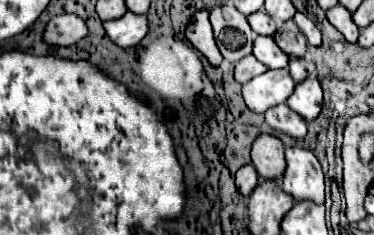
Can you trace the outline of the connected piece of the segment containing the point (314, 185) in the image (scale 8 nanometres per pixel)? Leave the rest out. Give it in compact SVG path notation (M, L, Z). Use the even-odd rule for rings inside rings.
M286 149L286 175L284 191L296 201L324 203L324 173L310 149Z

